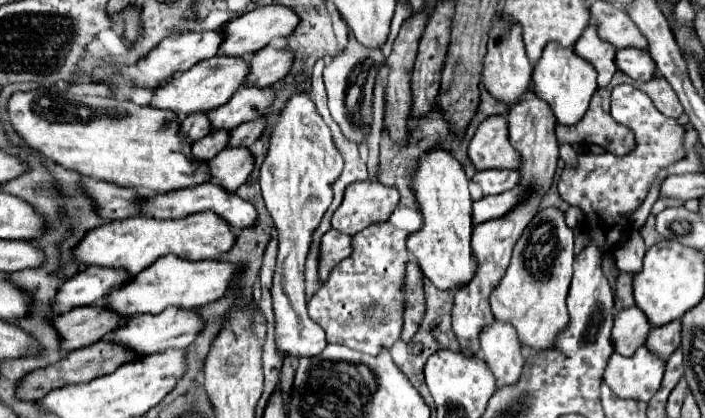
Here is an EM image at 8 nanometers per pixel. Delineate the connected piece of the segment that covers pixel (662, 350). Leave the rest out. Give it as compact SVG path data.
M673 321L673 325L663 325L661 329L653 329L645 341L645 347L657 355L667 359L681 343L681 323Z

